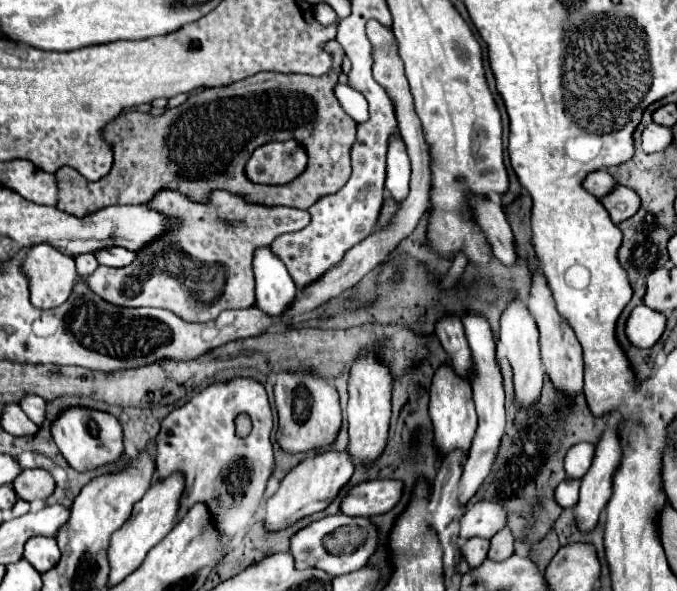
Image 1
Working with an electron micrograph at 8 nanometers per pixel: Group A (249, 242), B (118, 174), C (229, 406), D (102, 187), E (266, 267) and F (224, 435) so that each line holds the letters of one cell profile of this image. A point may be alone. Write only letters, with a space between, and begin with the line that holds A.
A
B D
C F
E

